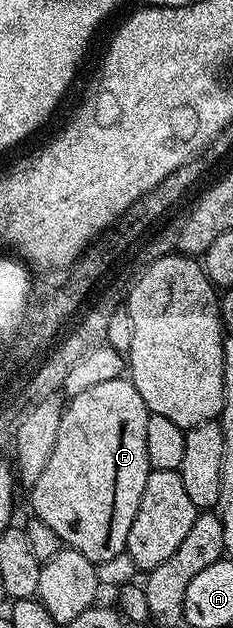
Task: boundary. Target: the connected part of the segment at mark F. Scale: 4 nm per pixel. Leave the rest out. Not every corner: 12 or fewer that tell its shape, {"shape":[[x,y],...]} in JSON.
{"shape":[[126,377],[65,404],[29,488],[96,565],[126,550],[151,472]]}

